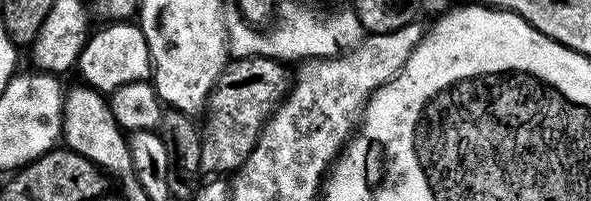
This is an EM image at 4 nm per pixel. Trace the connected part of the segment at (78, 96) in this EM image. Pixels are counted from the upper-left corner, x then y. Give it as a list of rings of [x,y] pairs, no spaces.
[[[79,82],[75,88],[66,88],[62,101],[62,136],[69,151],[88,158],[107,173],[131,171],[130,146],[123,129],[119,128],[110,109],[110,101],[96,88]]]

